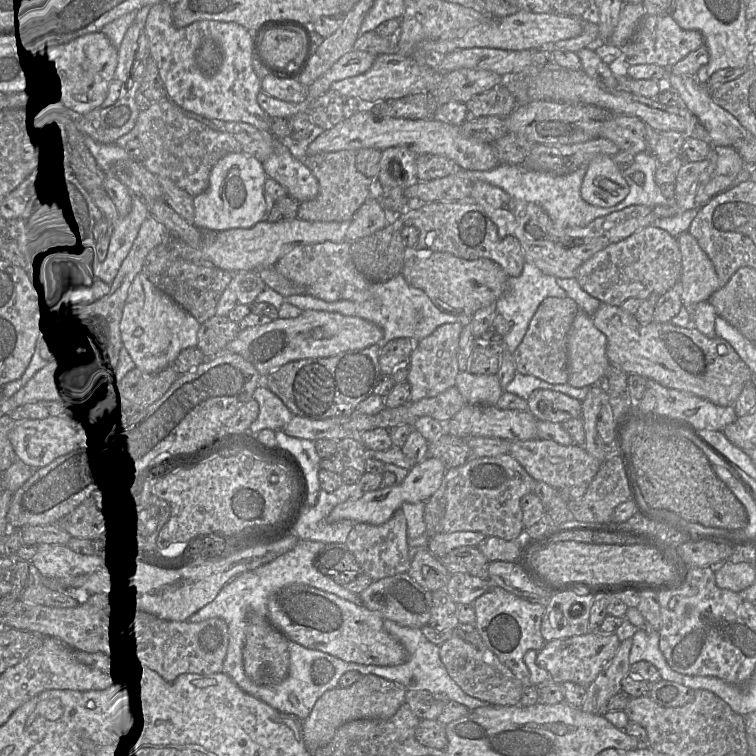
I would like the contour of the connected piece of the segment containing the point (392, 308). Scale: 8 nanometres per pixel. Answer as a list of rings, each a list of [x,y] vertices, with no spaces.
[[[401,274],[386,282],[373,282],[371,294],[374,299],[366,302],[353,302],[349,300],[327,302],[309,294],[290,295],[285,297],[285,302],[303,311],[319,310],[334,312],[373,322],[383,330],[382,344],[397,338],[413,338],[419,342],[429,336],[437,327],[447,323],[454,324],[459,322],[457,316],[440,310],[423,290],[409,285]]]

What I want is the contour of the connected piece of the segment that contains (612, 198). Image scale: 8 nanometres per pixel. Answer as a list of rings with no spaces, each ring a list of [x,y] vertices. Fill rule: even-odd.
[[[598,155],[590,161],[580,190],[585,202],[609,208],[622,202],[629,192],[629,185],[613,156]]]

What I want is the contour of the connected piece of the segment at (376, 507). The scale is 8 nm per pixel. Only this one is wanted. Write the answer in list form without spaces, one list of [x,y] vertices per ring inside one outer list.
[[[428,456],[422,462],[415,464],[402,483],[365,492],[360,499],[349,499],[335,506],[328,515],[329,522],[351,520],[354,523],[380,525],[387,522],[404,503],[426,502],[439,489],[447,471],[446,465],[439,459]]]

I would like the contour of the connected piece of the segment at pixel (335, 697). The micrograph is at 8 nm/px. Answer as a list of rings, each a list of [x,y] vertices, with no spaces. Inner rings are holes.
[[[375,674],[363,675],[349,687],[327,690],[316,701],[309,716],[302,722],[302,735],[307,749],[312,754],[328,744],[337,729],[346,722],[358,719],[388,719],[405,703],[408,688],[398,682]]]

